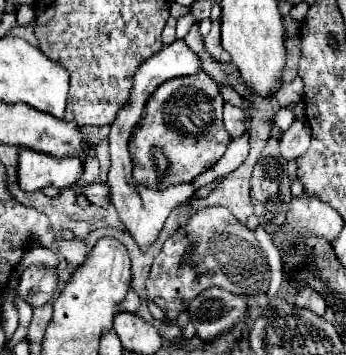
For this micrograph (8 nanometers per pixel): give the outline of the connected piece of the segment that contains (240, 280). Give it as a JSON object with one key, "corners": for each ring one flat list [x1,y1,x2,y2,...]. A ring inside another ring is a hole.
{"corners":[[206,207,196,211,184,227,180,227,154,259,146,281,148,299,154,301,168,319,176,319,198,293,208,287,220,287,236,295,266,293,270,283,270,267,254,233,242,225,226,207]]}

